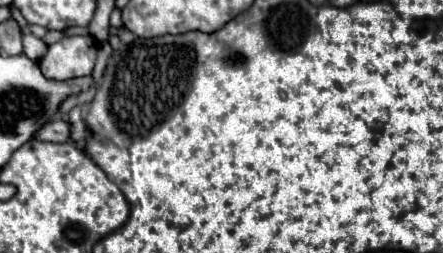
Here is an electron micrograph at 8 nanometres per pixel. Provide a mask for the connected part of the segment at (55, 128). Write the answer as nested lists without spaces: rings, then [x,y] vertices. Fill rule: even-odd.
[[[55,119],[55,121],[47,123],[47,125],[35,135],[35,139],[53,141],[53,143],[73,143],[73,141],[71,141],[71,125],[69,125],[69,121]]]

